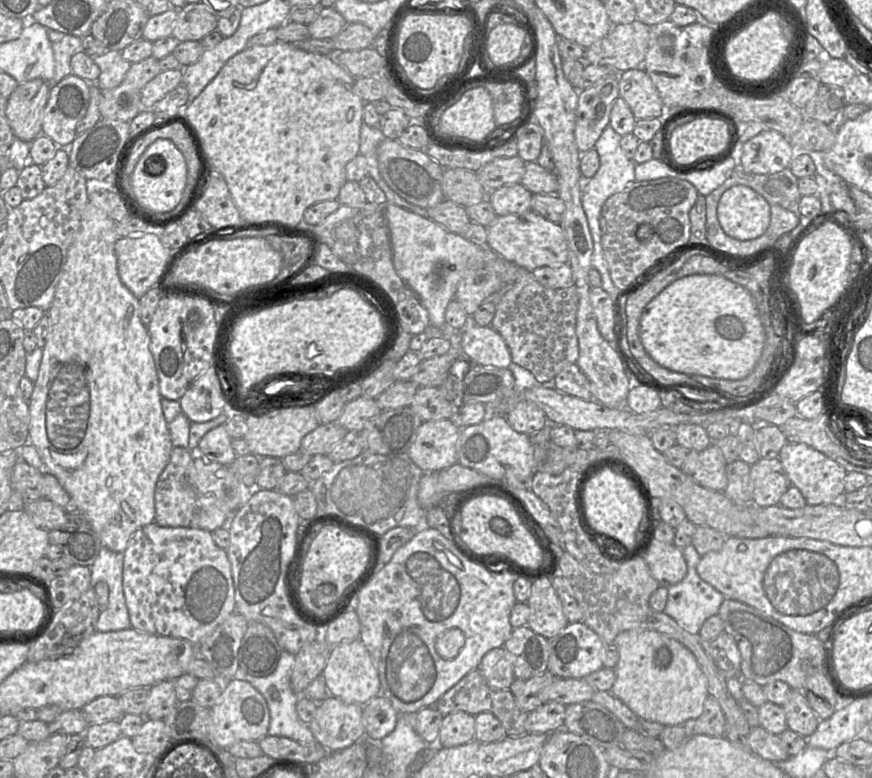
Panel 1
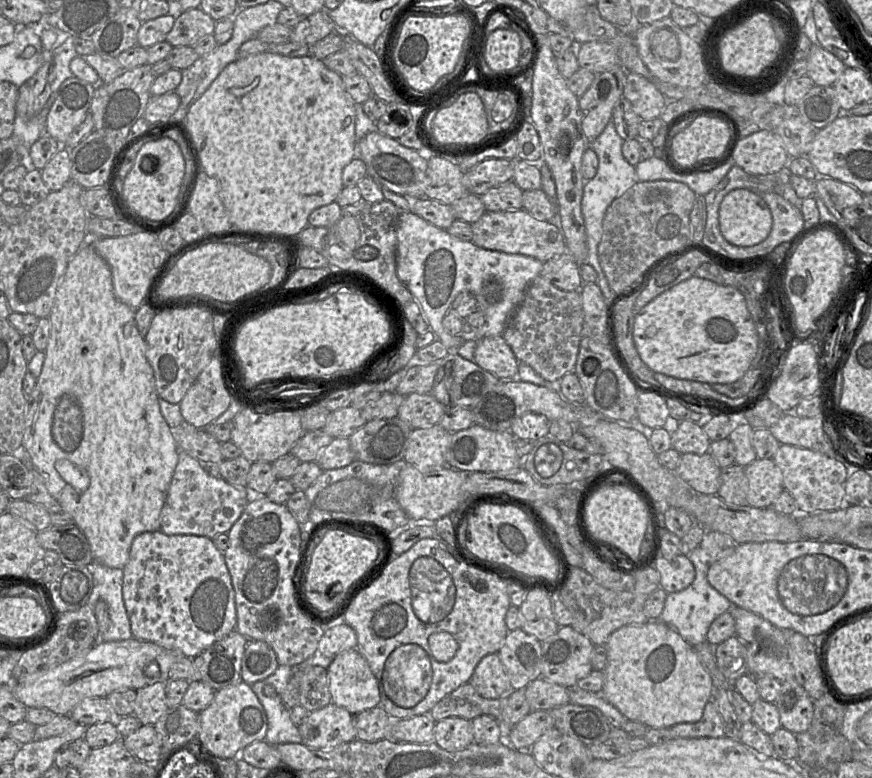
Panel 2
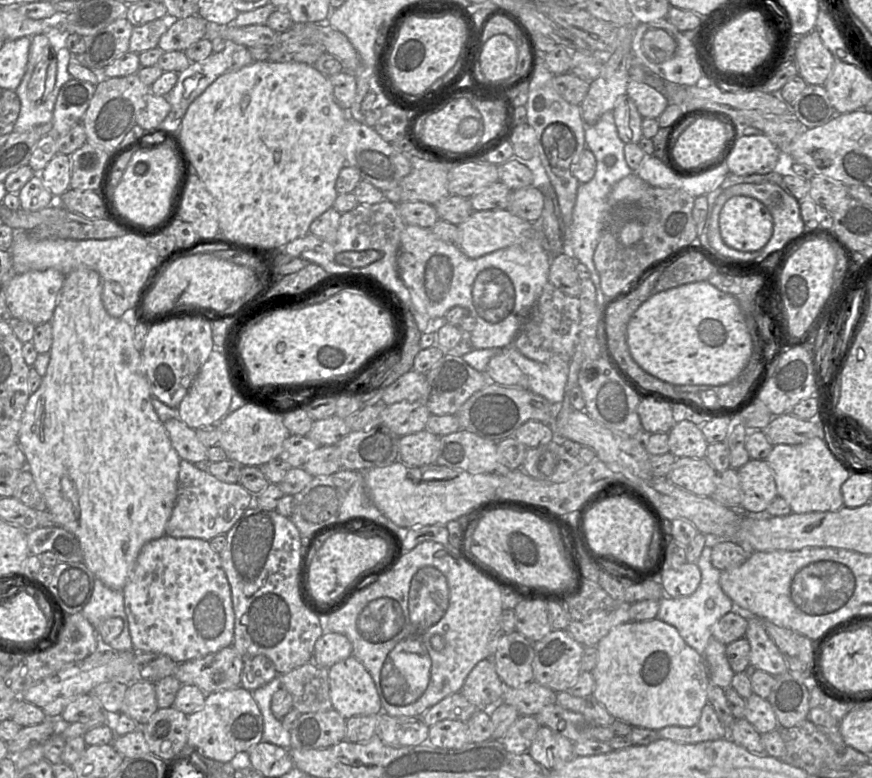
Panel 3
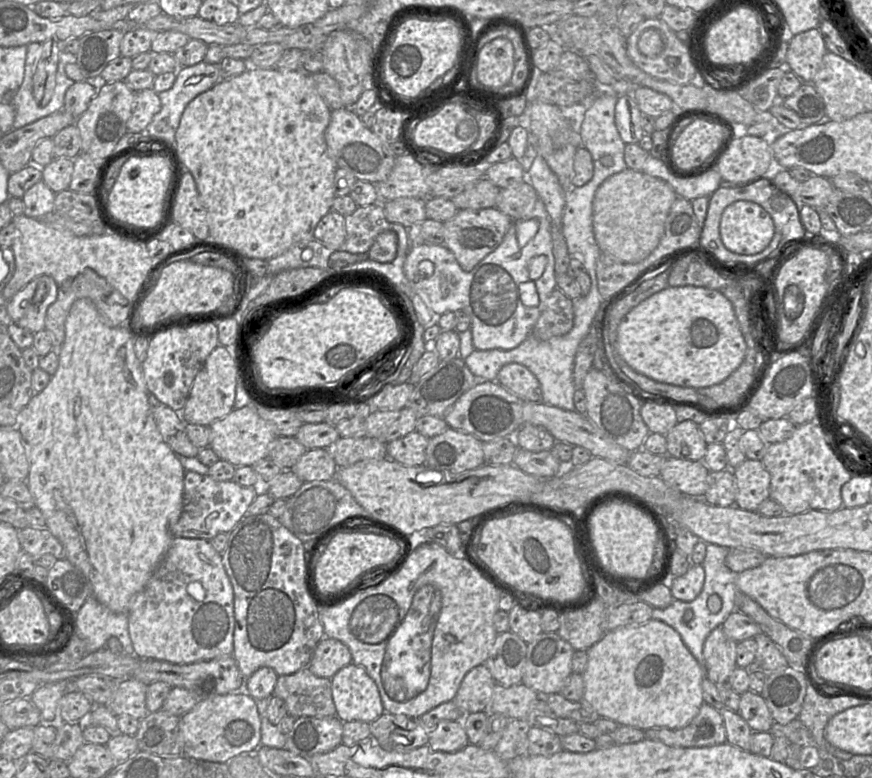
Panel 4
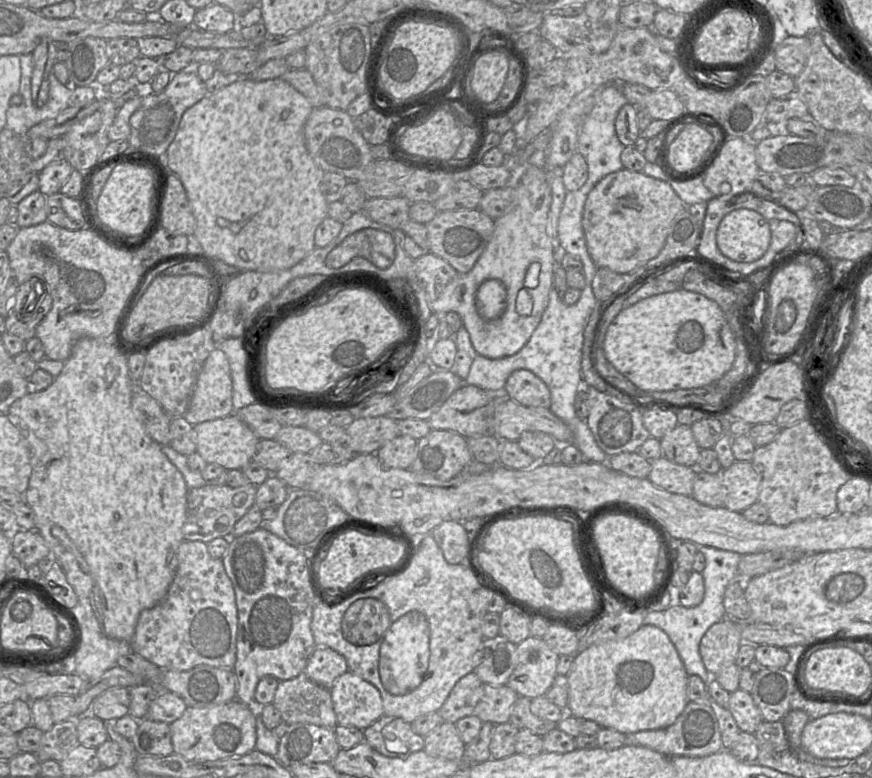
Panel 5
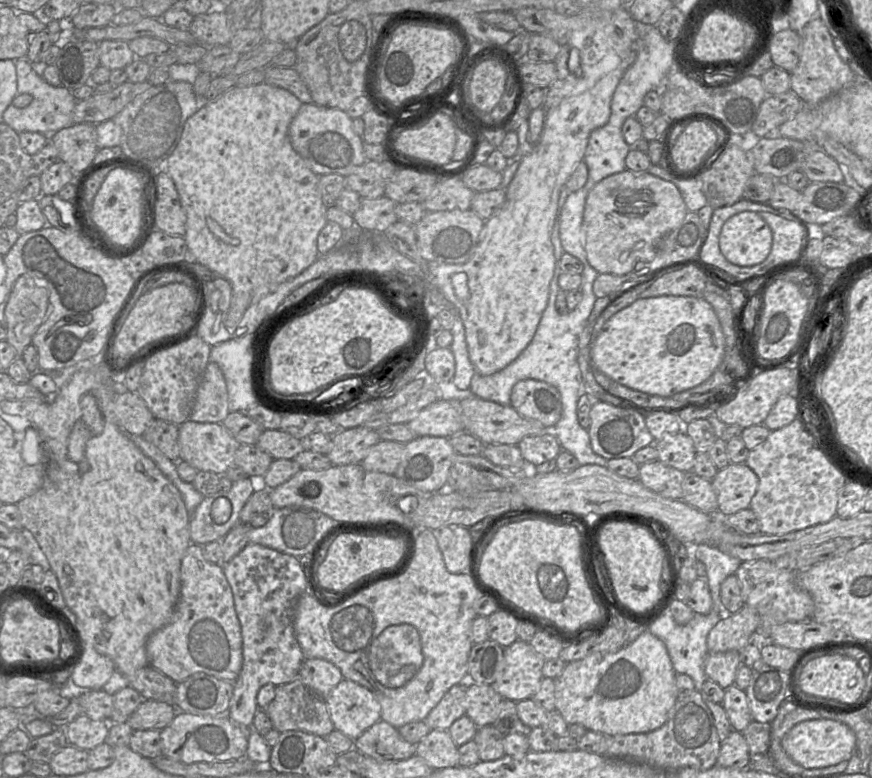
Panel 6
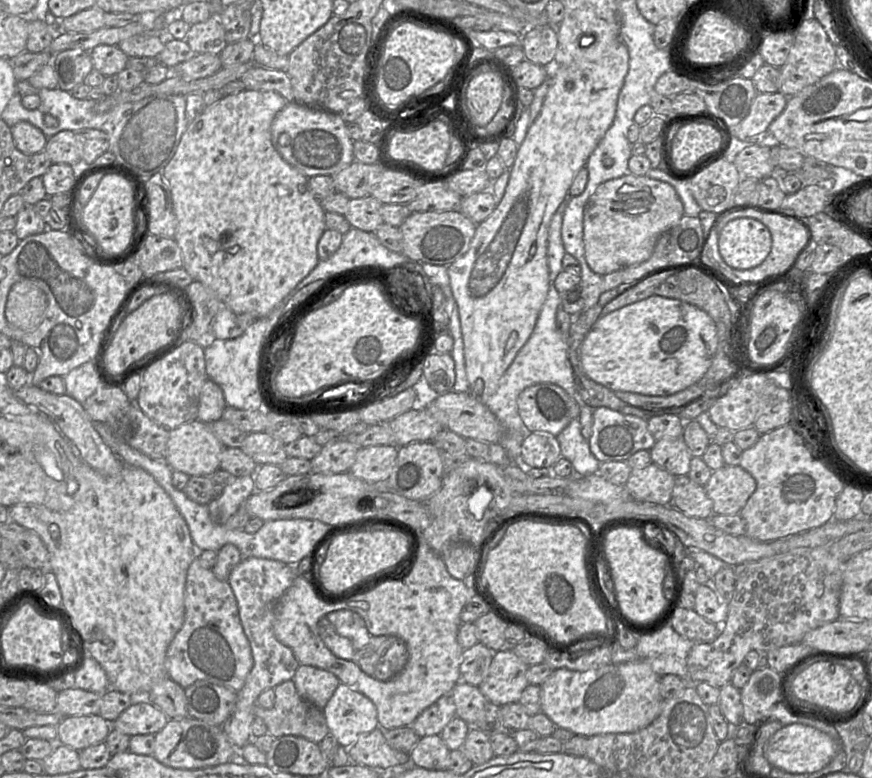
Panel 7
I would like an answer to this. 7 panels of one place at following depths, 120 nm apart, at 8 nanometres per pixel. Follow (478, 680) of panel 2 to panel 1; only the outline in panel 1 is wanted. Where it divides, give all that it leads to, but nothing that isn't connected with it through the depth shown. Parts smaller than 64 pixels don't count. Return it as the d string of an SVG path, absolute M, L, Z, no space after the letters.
M504 648L493 649L484 655L478 670L493 690L509 690L515 679L513 657Z

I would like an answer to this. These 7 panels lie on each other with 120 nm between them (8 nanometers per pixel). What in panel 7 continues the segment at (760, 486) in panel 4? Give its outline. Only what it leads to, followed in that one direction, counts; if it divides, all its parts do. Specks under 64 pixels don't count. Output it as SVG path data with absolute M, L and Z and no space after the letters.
M740 465L714 470L704 486L713 502L713 514L739 514L756 490L756 480Z

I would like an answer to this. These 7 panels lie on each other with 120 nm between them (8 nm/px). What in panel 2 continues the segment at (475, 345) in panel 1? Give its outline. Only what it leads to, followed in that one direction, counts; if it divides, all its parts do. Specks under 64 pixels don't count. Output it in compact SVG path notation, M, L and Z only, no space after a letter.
M488 336L477 341L474 362L500 380L517 378L519 361L502 336Z

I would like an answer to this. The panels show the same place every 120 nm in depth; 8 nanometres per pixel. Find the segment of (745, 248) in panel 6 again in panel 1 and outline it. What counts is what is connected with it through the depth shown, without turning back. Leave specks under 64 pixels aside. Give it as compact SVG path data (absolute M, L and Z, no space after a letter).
M734 185L720 197L717 217L728 236L740 241L753 240L767 231L771 221L770 207L752 188Z

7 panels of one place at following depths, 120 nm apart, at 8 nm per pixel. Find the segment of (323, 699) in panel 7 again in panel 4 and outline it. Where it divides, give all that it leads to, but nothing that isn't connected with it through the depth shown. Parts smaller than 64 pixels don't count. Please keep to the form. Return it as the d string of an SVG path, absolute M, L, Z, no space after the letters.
M324 637L316 646L307 668L317 677L331 679L339 670L352 663L348 647Z

